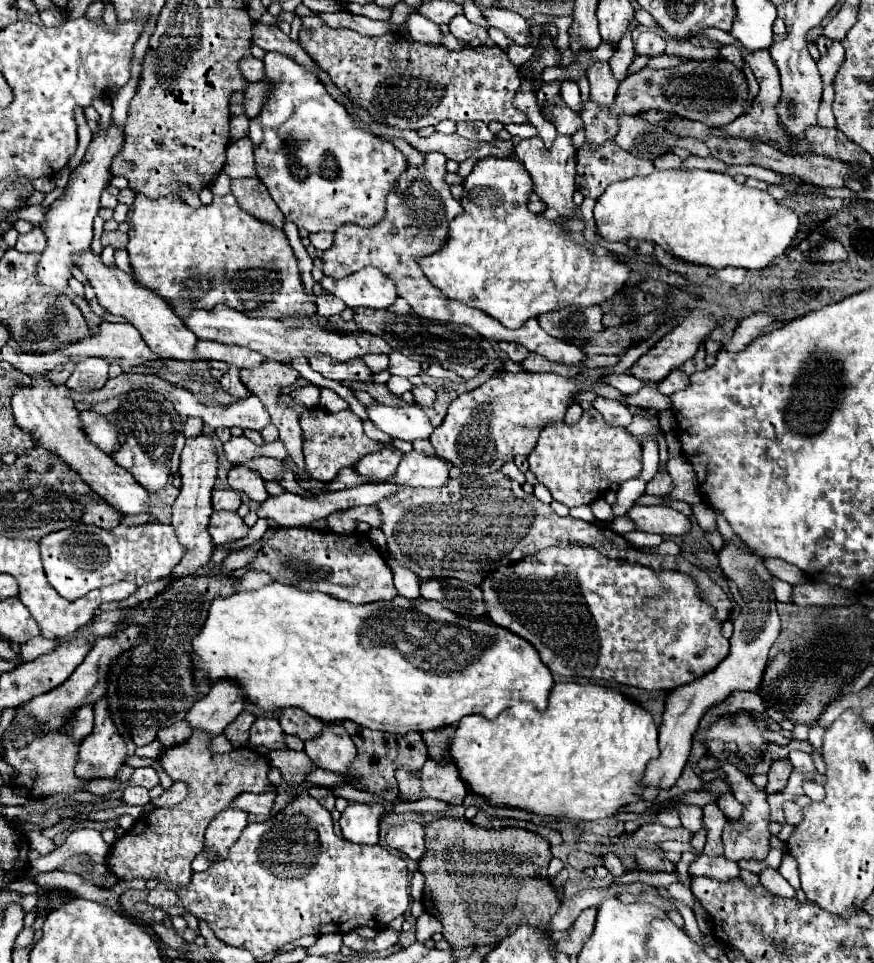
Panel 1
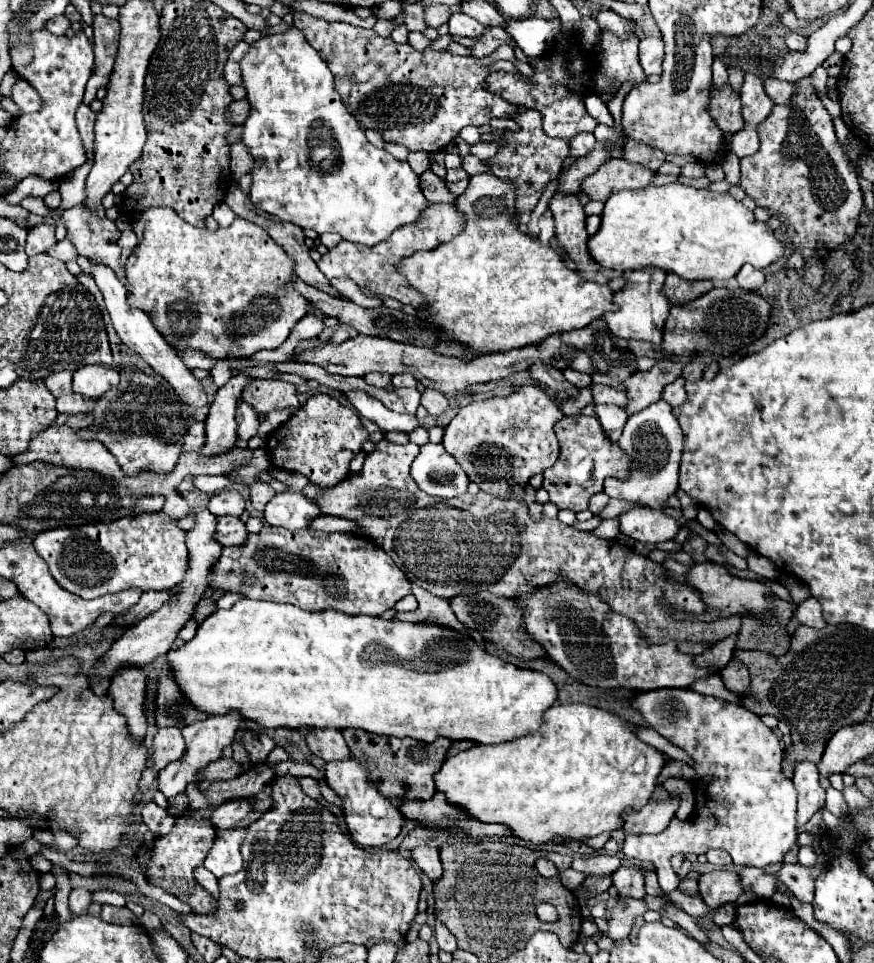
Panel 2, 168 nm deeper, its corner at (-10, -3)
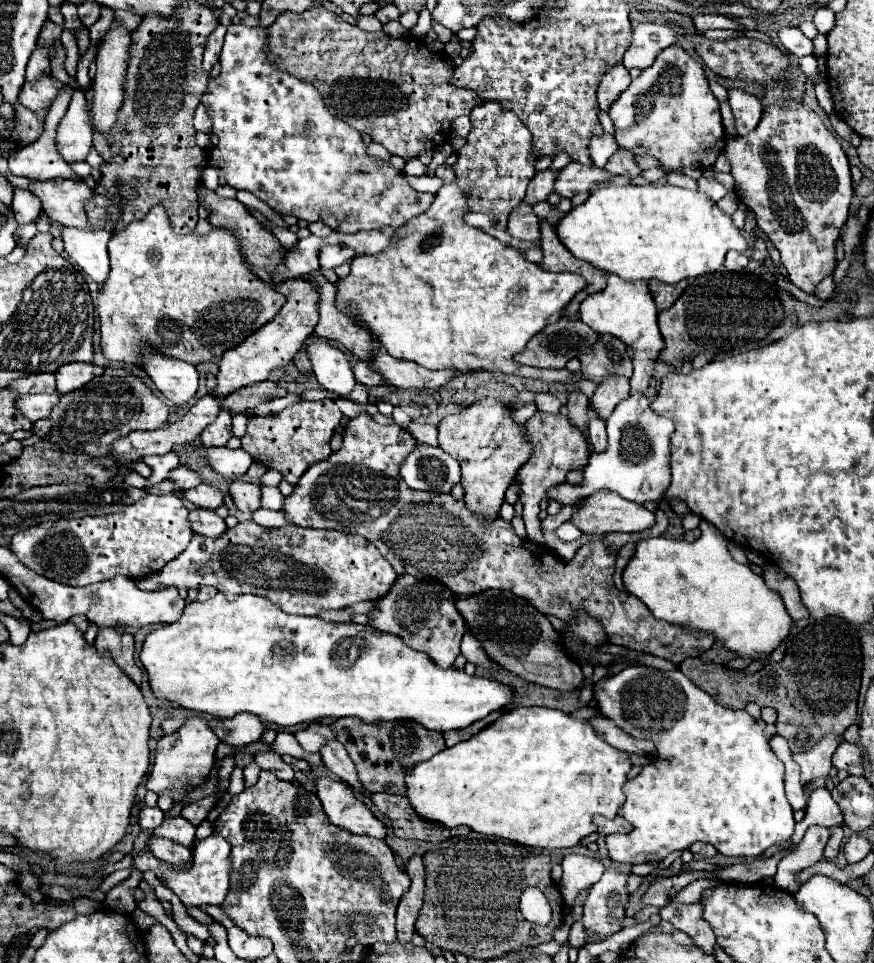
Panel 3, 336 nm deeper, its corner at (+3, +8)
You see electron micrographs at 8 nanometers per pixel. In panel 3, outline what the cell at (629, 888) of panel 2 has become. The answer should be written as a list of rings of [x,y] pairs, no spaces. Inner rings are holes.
[[[609,868],[589,890],[583,904],[583,928],[599,938],[609,938],[623,928],[627,904],[627,872]]]

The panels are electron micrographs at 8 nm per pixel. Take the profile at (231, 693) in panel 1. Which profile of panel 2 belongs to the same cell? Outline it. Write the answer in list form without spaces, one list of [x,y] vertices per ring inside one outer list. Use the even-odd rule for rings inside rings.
[[[228,711],[226,715],[210,715],[204,721],[194,721],[182,729],[184,741],[186,741],[186,753],[182,759],[168,763],[160,773],[158,773],[158,789],[166,797],[174,797],[178,793],[184,793],[188,783],[196,781],[196,773],[204,769],[208,763],[220,759],[220,753],[224,747],[228,747],[234,739],[234,733],[240,729],[244,723],[244,717],[240,711]]]

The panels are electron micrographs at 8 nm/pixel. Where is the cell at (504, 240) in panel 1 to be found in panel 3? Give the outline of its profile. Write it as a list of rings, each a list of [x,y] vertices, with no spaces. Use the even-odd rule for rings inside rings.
[[[455,182],[443,184],[429,210],[401,226],[395,240],[385,250],[355,256],[351,260],[351,272],[337,280],[337,308],[355,318],[359,326],[367,328],[391,356],[417,362],[429,370],[491,370],[537,378],[543,382],[571,382],[569,370],[521,366],[513,360],[513,356],[525,350],[527,342],[547,324],[561,318],[561,310],[579,290],[585,288],[585,278],[571,272],[553,274],[539,268],[539,264],[527,262],[519,250],[505,248],[497,238],[467,226],[463,222],[465,212],[467,196]]]

